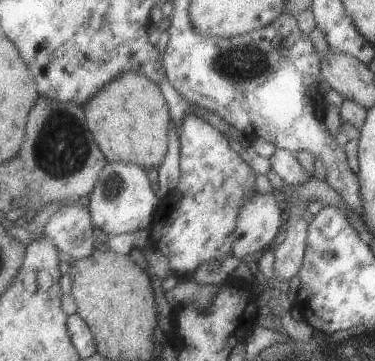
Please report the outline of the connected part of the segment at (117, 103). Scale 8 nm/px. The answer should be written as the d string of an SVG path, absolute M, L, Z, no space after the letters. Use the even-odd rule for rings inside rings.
M123 71L85 105L86 126L107 162L158 168L167 151L169 109L161 90L142 73Z

